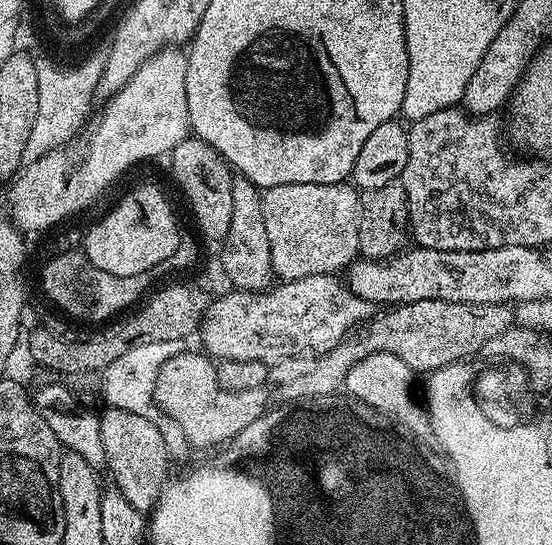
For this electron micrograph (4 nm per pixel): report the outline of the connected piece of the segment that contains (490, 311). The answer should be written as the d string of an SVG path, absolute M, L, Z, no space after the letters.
M418 299L414 303L388 307L377 312L359 326L354 335L349 335L339 341L330 351L319 355L288 357L285 361L280 361L271 366L270 381L273 386L276 384L278 388L282 389L283 395L289 397L289 402L295 403L304 393L324 393L324 390L332 389L337 381L346 379L346 375L350 371L350 367L354 367L354 363L366 359L366 355L375 353L398 355L398 359L402 359L402 363L406 363L406 367L410 367L417 374L427 375L447 365L467 362L469 360L467 357L472 357L475 353L483 354L486 343L490 343L490 339L502 335L502 331L511 329L513 324L514 313L508 305L495 305L494 303L471 305L470 303L450 303L442 299Z

